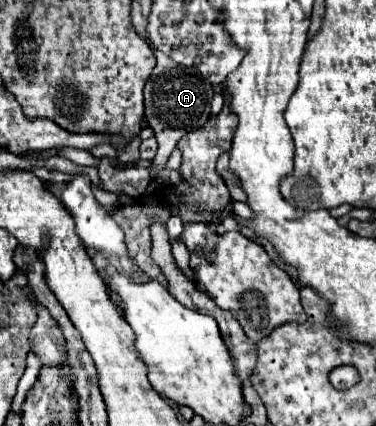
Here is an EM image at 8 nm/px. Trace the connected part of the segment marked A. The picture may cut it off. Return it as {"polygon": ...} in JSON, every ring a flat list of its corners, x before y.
{"polygon":[[155,51,155,57,157,57,157,65,145,85,145,119,159,143,159,151,153,159,153,165,159,169,165,169,165,163,173,153,177,141,185,133,189,133,193,127,205,125,205,121,209,119,211,99,215,89,213,85,209,85,209,81,205,81,205,77,201,77,197,69,179,65,161,51]]}

